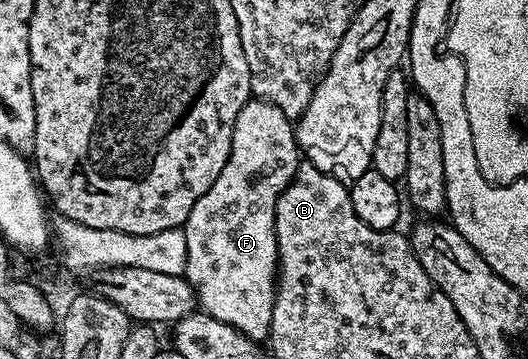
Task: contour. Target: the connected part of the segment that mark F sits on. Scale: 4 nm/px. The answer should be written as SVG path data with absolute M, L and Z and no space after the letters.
M252 97L244 109L240 109L240 117L236 117L230 156L224 169L220 169L220 177L216 177L216 181L212 181L212 189L208 189L208 193L204 193L204 197L192 205L192 213L188 213L184 224L188 245L184 277L192 285L197 306L205 314L216 317L216 321L232 325L232 329L255 341L265 340L272 325L274 293L278 282L278 242L274 228L276 201L294 179L299 162L295 124L287 115L280 113L276 105Z

